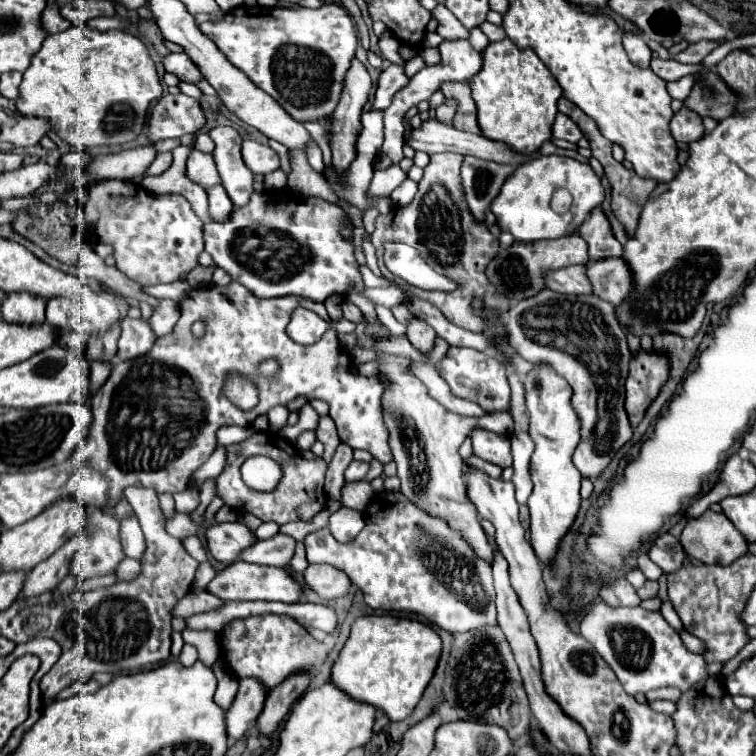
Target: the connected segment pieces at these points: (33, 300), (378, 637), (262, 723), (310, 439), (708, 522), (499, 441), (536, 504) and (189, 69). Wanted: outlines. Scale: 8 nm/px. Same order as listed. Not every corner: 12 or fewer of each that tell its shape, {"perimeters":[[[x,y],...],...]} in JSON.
{"perimeters":[[[7,293],[1,313],[7,323],[45,323],[43,297]],[[365,615],[331,667],[355,701],[403,721],[441,653],[417,619]],[[297,671],[269,691],[257,729],[269,735],[295,699],[311,671]],[[314,431],[301,434],[295,445],[299,451],[308,451],[316,441]],[[723,515],[689,517],[679,537],[701,563],[729,565],[747,553],[745,537]],[[477,427],[473,453],[499,467],[513,463],[507,435]],[[551,365],[523,379],[531,545],[555,557],[581,495],[579,417]],[[187,53],[165,55],[165,71],[181,81],[203,81]]]}

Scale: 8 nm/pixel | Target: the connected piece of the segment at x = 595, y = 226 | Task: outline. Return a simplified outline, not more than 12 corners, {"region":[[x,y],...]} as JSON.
{"region":[[601,207],[579,227],[589,245],[589,261],[621,257]]}

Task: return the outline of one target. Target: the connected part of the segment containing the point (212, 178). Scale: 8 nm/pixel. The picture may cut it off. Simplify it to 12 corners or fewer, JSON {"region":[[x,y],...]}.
{"region":[[193,149],[187,177],[211,189],[219,185],[213,153]]}

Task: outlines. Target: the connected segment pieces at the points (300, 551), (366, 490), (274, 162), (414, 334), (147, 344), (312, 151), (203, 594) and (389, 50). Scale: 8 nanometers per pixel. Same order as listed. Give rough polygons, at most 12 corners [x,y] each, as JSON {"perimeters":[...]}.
{"perimeters":[[[299,541],[291,559],[293,571],[305,571],[305,545]],[[345,481],[341,505],[355,511],[373,499],[367,481]],[[245,141],[245,165],[259,175],[279,167],[277,153],[269,145]],[[421,319],[407,327],[411,345],[429,355],[435,347],[437,333]],[[121,319],[117,361],[151,349],[155,335],[143,319]],[[311,139],[305,153],[311,167],[323,171],[323,155],[317,141]],[[191,589],[173,615],[191,617],[217,609],[223,601],[207,591]],[[387,33],[379,37],[379,49],[391,63],[403,63],[397,53],[399,41]]]}

